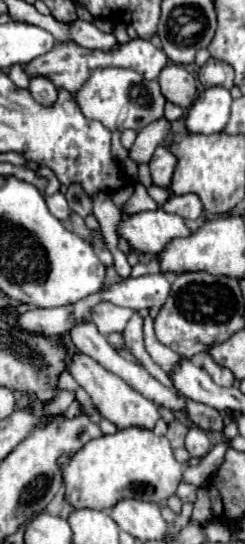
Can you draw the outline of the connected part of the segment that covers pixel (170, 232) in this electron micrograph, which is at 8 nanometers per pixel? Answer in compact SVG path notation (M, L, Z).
M156 209L136 213L130 219L120 221L118 235L128 239L134 251L158 255L172 239L188 237L192 231L182 217L166 213L164 209Z

